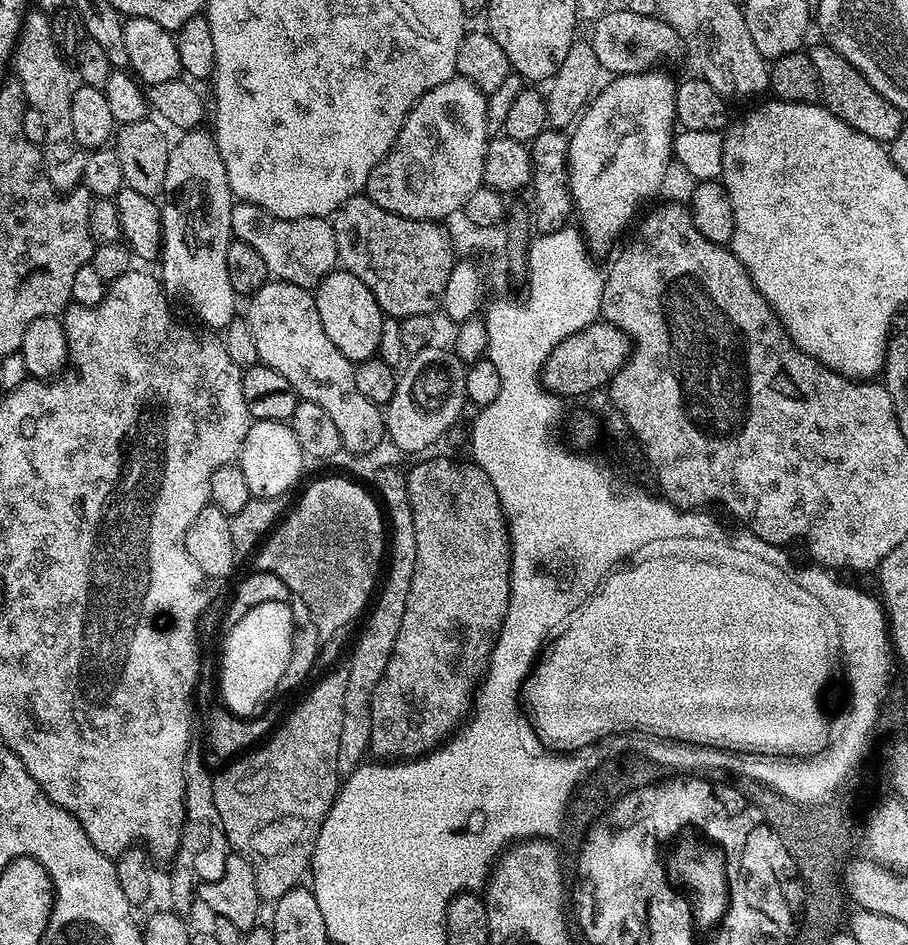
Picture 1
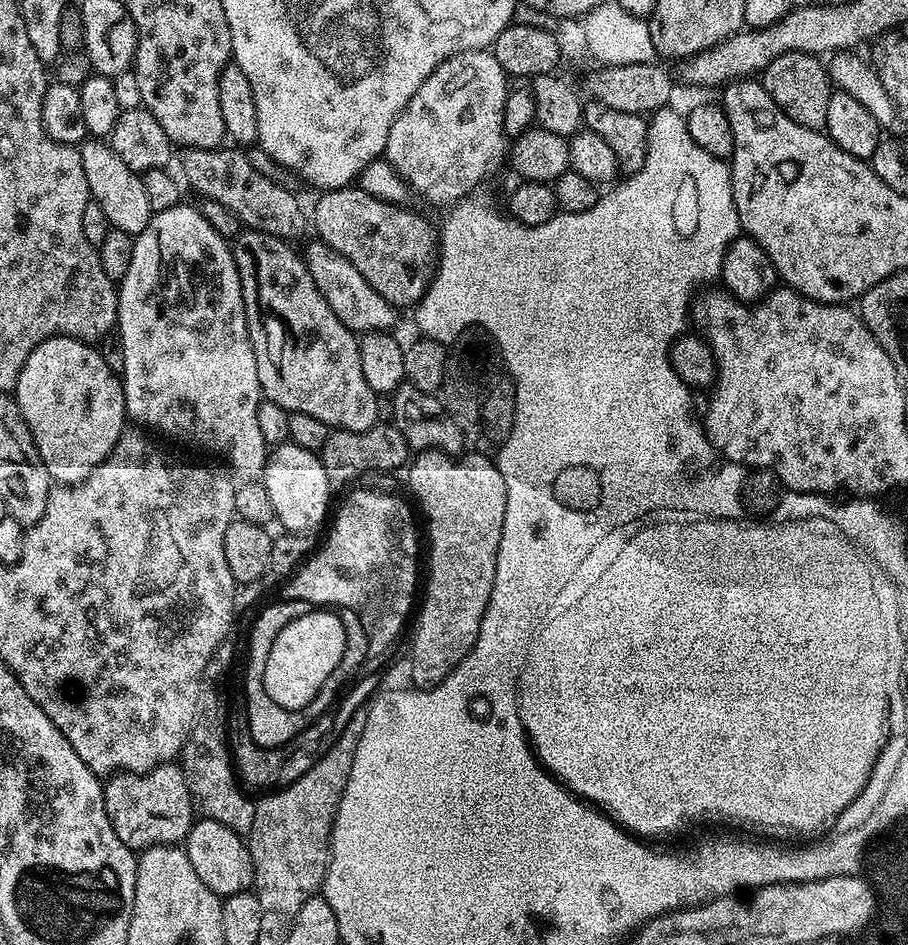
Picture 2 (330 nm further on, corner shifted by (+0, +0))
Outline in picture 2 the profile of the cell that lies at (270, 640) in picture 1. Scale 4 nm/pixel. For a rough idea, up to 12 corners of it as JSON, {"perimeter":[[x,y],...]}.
{"perimeter":[[294,618],[270,646],[266,694],[305,708],[342,660],[345,621]]}

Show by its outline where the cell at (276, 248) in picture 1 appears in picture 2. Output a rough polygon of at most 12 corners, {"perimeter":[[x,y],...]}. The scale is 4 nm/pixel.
{"perimeter":[[323,242],[302,255],[330,310],[357,334],[392,330],[396,305]]}

